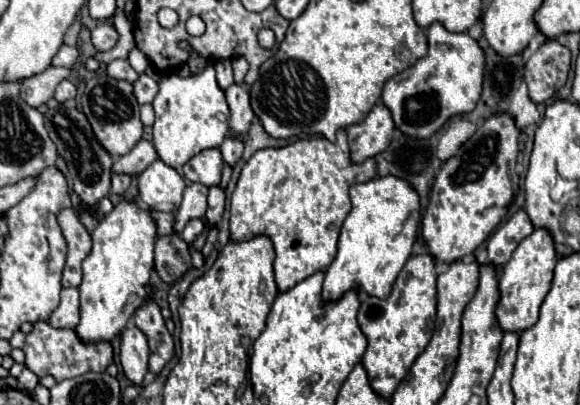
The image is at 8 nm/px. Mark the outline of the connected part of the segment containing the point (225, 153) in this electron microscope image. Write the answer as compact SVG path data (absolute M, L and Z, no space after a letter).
M228 135L228 137L224 139L224 143L220 145L220 153L222 153L222 157L224 157L224 161L226 161L228 165L234 165L234 163L240 159L242 149L244 149L242 139L232 139L232 135Z

